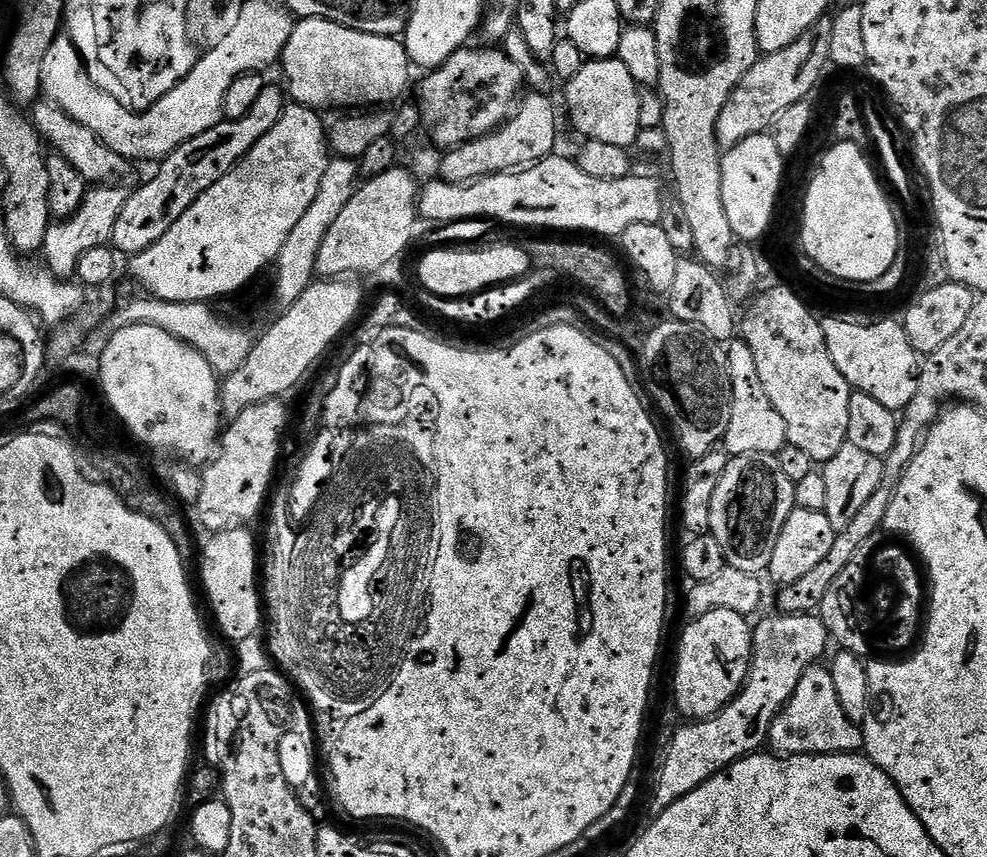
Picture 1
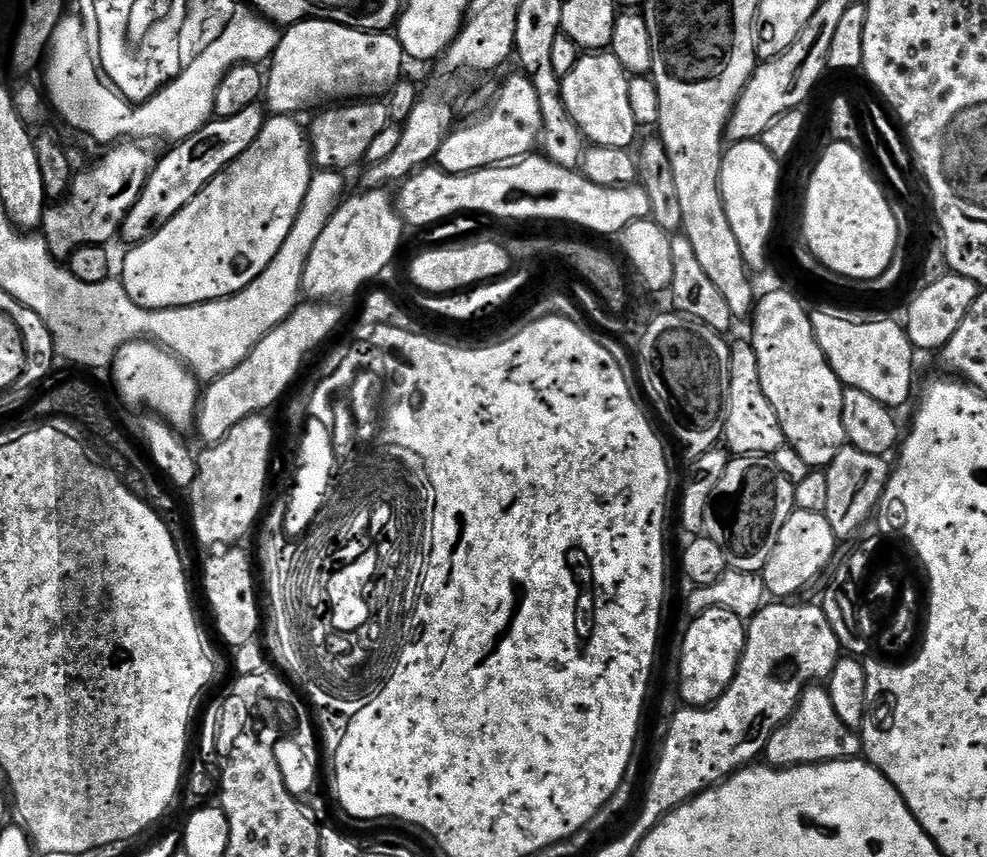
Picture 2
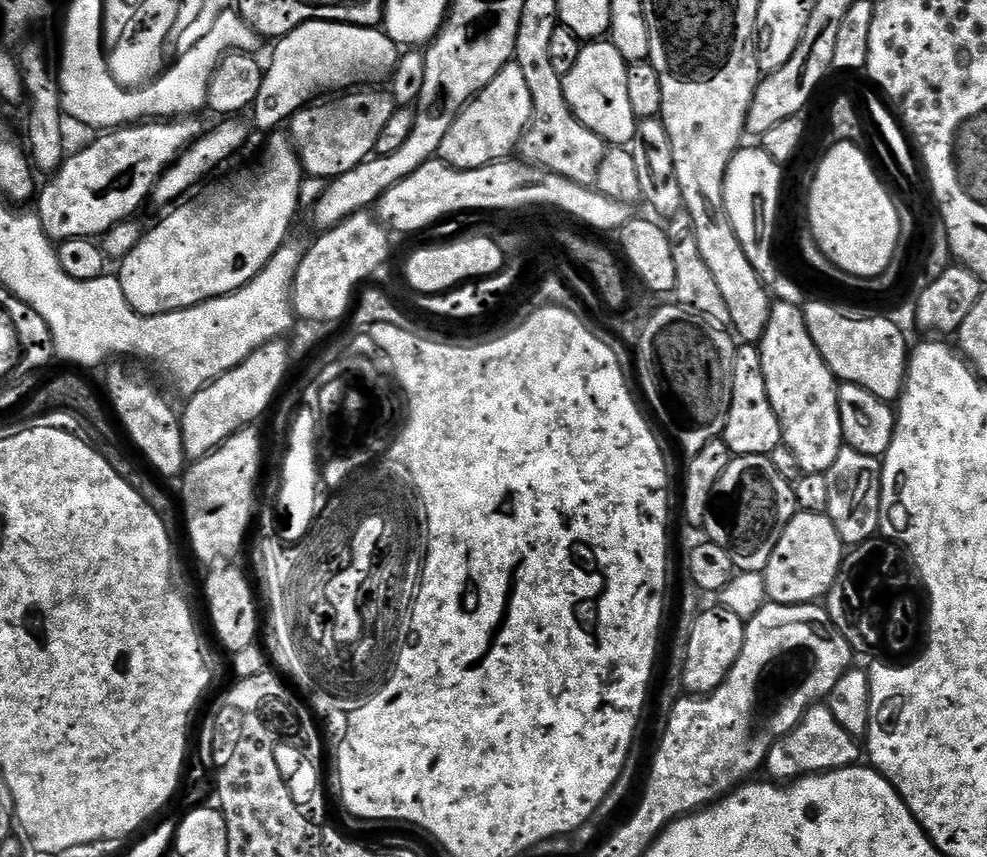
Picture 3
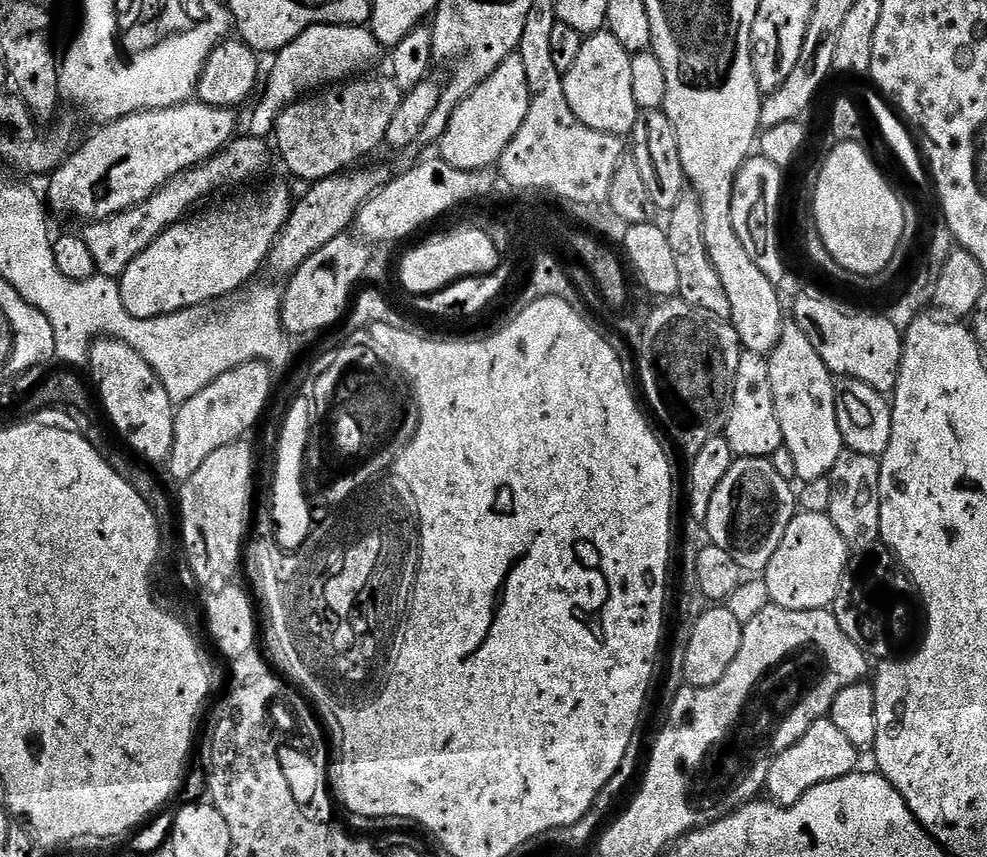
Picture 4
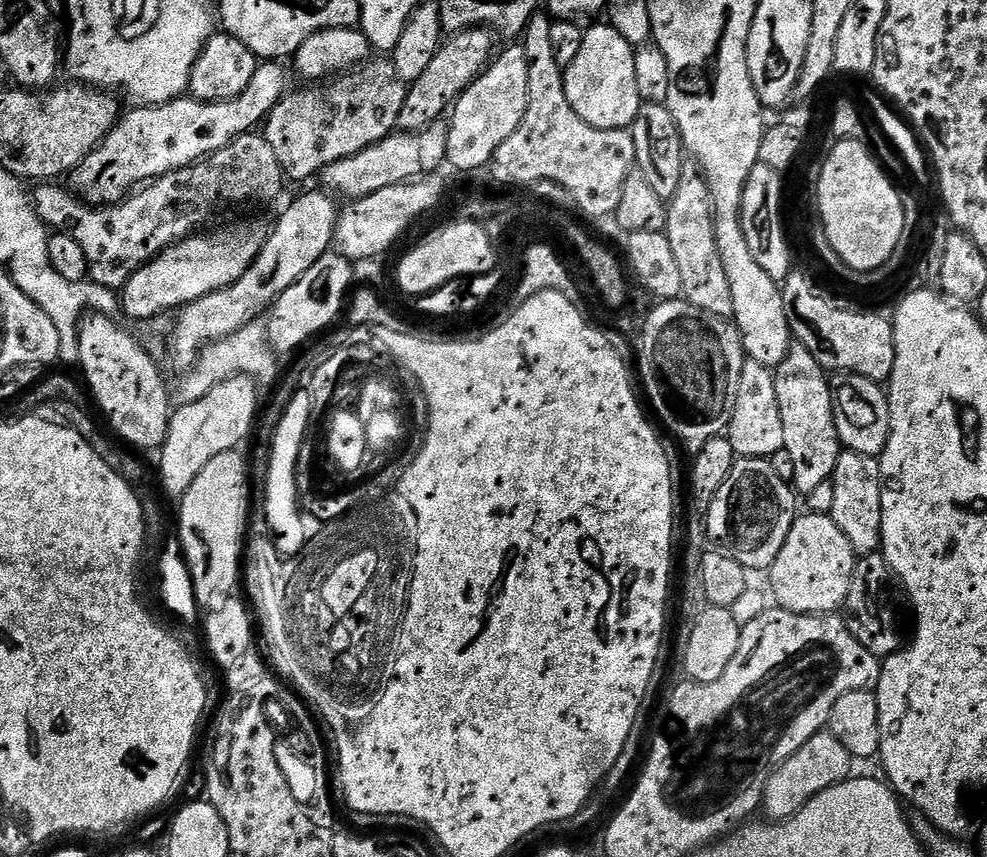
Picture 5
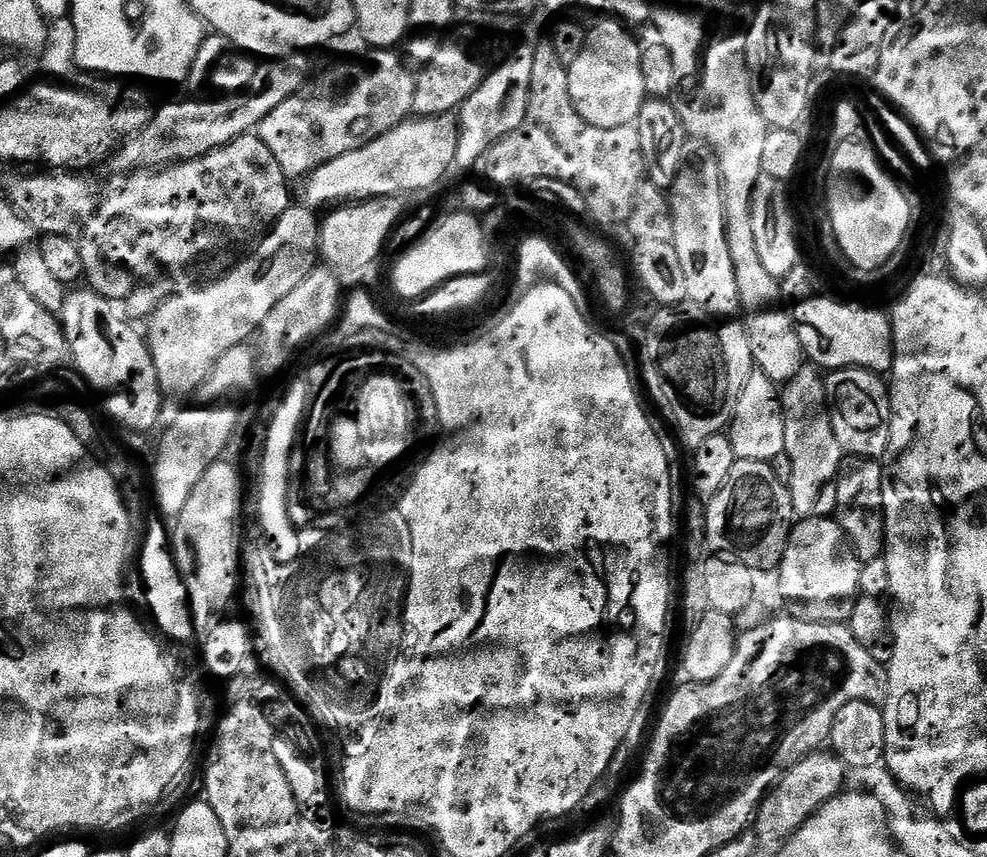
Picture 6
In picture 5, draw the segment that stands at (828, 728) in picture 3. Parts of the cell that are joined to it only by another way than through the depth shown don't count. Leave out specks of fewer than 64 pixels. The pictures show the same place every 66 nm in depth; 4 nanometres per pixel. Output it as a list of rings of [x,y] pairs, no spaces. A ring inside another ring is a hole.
[[[830,731],[819,732],[802,746],[786,762],[782,762],[770,774],[770,782],[766,782],[764,799],[762,801],[762,812],[765,812],[767,819],[772,822],[783,822],[788,817],[798,814],[803,808],[815,798],[822,790],[830,786],[840,784],[843,780],[853,775],[852,767],[854,761],[852,755],[834,738]]]

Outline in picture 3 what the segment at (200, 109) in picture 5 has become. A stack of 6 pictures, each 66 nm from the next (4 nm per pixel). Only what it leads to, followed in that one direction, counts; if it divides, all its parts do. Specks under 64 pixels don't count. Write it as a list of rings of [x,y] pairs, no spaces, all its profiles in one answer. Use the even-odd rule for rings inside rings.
[[[172,118],[167,122],[141,122],[115,130],[105,131],[93,144],[85,146],[65,159],[64,165],[49,180],[48,185],[39,189],[34,200],[34,211],[40,218],[45,237],[52,242],[63,242],[74,238],[102,238],[114,226],[135,217],[136,211],[151,197],[160,175],[192,145],[202,134],[199,119]]]

